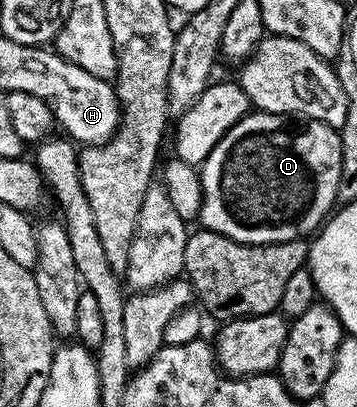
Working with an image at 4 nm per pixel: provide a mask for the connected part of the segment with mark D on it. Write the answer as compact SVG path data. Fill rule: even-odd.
M249 112L222 136L222 140L218 140L218 144L214 144L210 156L206 156L199 167L202 180L199 225L251 246L304 238L333 213L338 202L341 168L340 136L333 127L313 118L297 120L287 114Z

